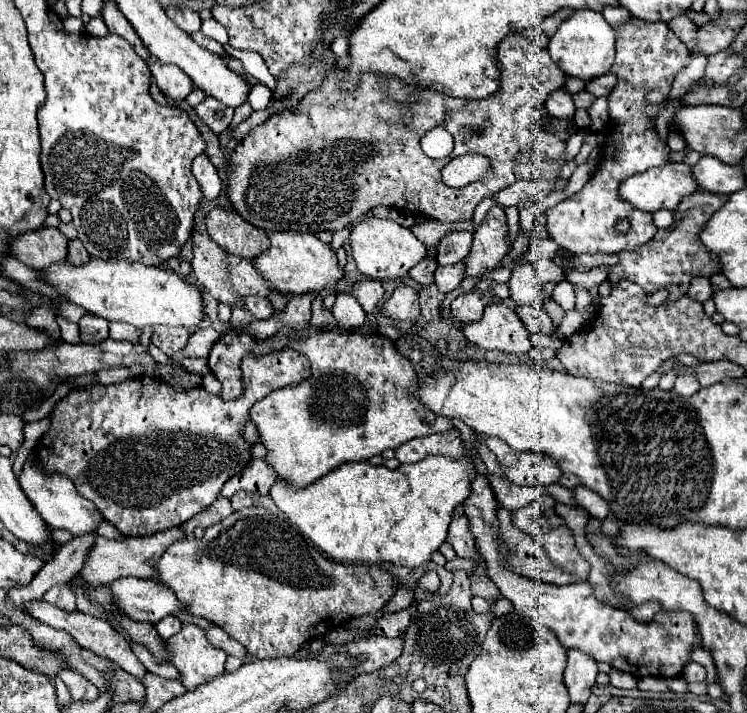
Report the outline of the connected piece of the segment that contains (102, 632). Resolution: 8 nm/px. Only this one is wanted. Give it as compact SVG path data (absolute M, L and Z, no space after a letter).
M40 598L40 600L34 600L34 602L24 602L24 608L26 608L26 612L28 612L32 618L36 618L36 620L40 620L40 622L52 626L52 628L58 628L58 630L64 630L64 632L72 634L74 640L76 640L82 648L88 648L88 650L92 650L92 652L98 654L98 656L110 658L110 660L116 662L118 666L124 666L124 670L126 670L128 674L132 674L132 676L144 676L144 674L148 672L148 670L144 668L144 664L134 656L130 644L128 644L106 620L94 618L94 616L84 614L84 612L78 612L78 610L76 610L76 612L62 610L62 608L58 608L58 606L48 604L48 602L42 600L42 598Z

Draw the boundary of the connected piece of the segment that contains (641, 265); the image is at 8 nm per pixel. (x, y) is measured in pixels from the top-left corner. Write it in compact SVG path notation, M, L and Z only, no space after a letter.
M698 190L696 194L686 196L680 202L678 210L674 212L674 224L668 230L658 230L658 234L646 246L620 254L620 264L608 266L610 268L608 280L612 284L618 284L620 278L626 278L630 282L640 284L648 294L654 294L656 290L668 286L668 292L670 292L668 302L674 302L674 300L686 296L688 286L694 276L710 278L720 272L720 260L712 250L708 250L700 242L700 230L702 230L702 226L706 226L706 222L712 218L712 214L724 206L726 200L728 198L722 194L712 194L712 192L704 192L704 190Z

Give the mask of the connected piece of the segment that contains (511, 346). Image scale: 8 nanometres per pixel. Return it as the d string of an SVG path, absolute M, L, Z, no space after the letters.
M488 304L484 316L478 322L462 326L462 332L472 344L484 350L526 354L532 348L526 326L516 312L504 304Z

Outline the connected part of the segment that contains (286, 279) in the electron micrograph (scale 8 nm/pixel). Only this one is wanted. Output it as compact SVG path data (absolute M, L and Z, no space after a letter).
M268 232L270 248L262 256L254 260L256 268L262 272L262 276L282 294L318 294L324 288L332 288L342 276L344 268L338 264L336 252L330 244L318 240L314 234L298 234L298 232Z

